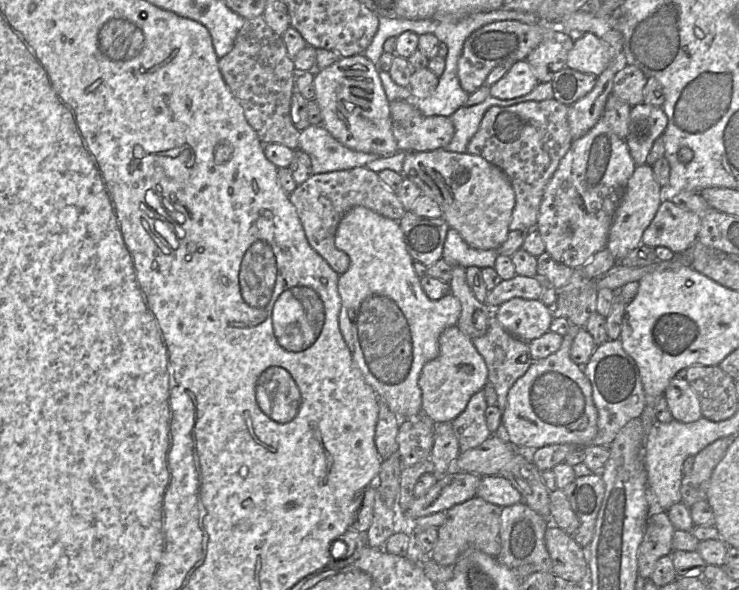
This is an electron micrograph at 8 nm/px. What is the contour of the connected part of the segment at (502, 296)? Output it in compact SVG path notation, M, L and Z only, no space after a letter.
M516 274L511 279L502 280L492 291L488 292L485 304L496 309L512 298L538 300L541 293L542 286L535 277Z

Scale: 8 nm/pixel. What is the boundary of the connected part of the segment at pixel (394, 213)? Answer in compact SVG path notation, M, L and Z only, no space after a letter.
M355 167L313 174L289 195L305 231L309 245L339 275L350 266L349 256L335 246L335 234L342 217L355 206L364 206L387 218L400 221L406 212L397 195L381 181L378 173L367 167Z

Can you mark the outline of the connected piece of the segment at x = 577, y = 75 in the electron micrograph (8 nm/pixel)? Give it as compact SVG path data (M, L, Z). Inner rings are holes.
M563 68L554 74L553 94L556 101L570 106L586 96L596 85L597 77L571 68Z

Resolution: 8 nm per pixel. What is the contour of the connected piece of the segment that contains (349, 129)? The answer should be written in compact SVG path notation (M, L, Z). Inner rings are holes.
M364 54L341 57L334 64L315 72L315 100L320 106L324 126L344 146L381 157L399 151L392 132L391 111L381 79Z

